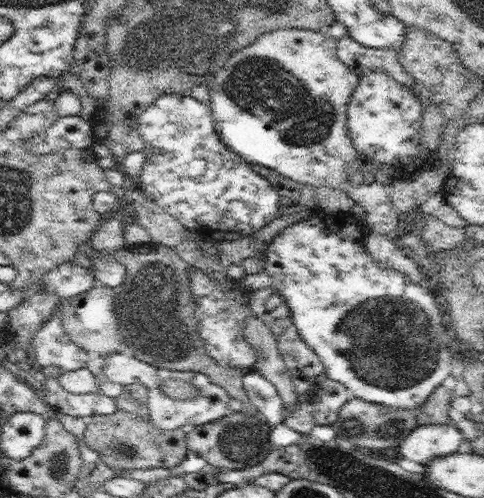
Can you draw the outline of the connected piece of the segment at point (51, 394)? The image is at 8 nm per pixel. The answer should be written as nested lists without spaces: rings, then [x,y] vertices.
[[[46,376],[46,393],[44,400],[59,413],[69,416],[92,417],[96,414],[112,415],[117,411],[116,400],[101,392],[72,394],[56,378]]]

